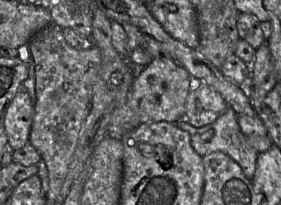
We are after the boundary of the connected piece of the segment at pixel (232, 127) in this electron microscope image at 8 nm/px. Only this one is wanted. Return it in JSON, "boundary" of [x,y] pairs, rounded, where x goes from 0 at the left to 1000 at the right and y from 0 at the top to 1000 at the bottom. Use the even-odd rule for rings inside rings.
{"boundary":[[[811,517],[808,537],[758,600],[737,615],[698,624],[683,615],[658,576],[623,595],[626,615],[680,659],[680,707],[712,761],[730,761],[758,741],[794,741],[819,761],[861,824],[868,854],[890,883],[900,873],[918,746],[875,693],[875,663],[854,639],[840,546]],[[758,639],[754,678],[737,688],[715,683],[715,659],[730,644]]]}

